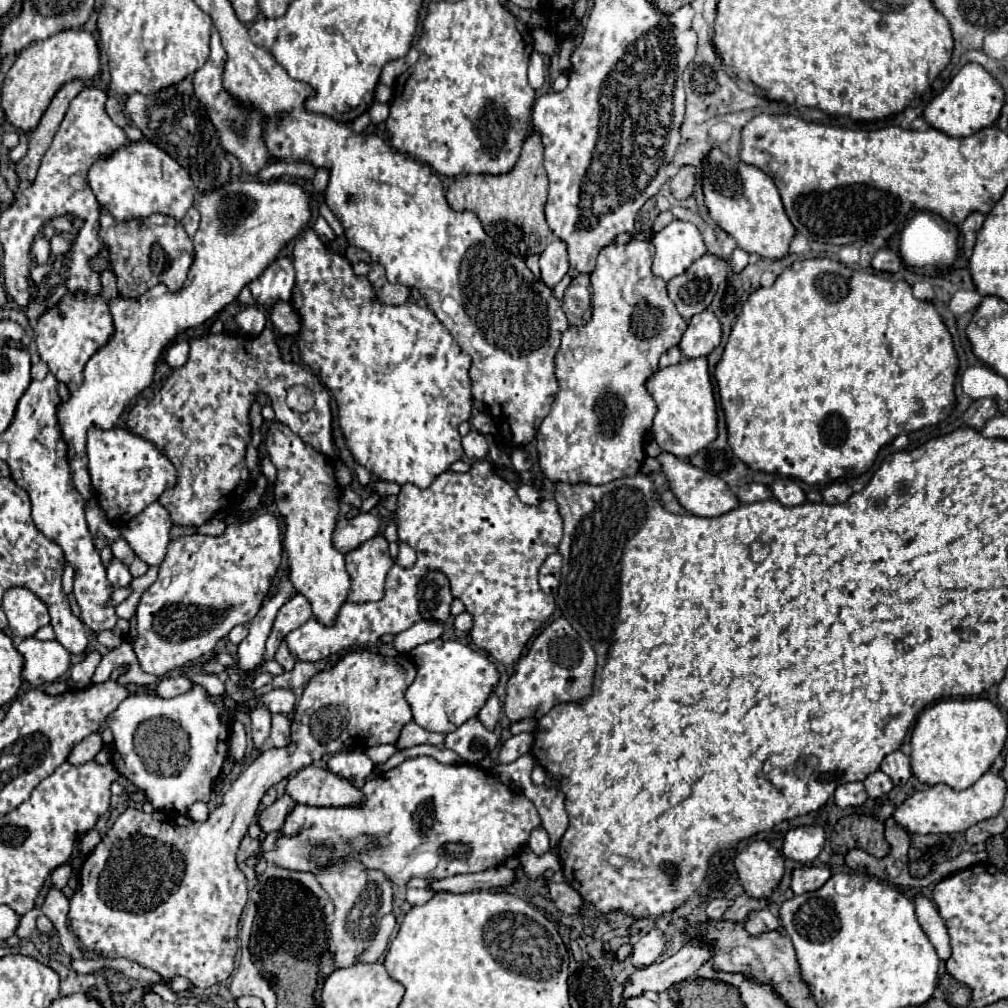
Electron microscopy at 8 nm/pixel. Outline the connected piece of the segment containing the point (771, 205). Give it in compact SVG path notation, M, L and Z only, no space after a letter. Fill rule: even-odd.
M712 146L712 150L702 162L700 178L704 190L704 204L710 212L710 218L726 234L734 236L742 250L768 260L780 260L788 254L794 226L784 212L774 180L766 172L740 160L728 158L718 146Z

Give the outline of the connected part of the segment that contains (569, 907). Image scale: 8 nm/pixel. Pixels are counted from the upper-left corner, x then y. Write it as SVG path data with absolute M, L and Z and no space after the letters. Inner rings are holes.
M548 870L548 872L544 872L544 878L548 880L550 898L554 900L556 908L562 914L568 914L568 916L582 916L582 898L580 898L580 894L566 882L562 882L562 884L552 882L553 874L552 870Z

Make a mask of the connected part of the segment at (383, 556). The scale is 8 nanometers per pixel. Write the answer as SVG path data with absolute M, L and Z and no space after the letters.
M374 536L350 550L346 554L346 570L352 578L352 586L346 602L362 604L382 598L386 574L392 564L394 560L388 554L388 540L384 536Z

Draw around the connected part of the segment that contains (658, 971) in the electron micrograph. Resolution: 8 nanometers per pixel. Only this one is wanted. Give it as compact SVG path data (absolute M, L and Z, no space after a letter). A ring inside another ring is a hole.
M692 938L680 952L674 956L656 962L648 968L636 970L630 976L630 986L624 988L624 998L640 996L644 990L668 990L672 984L682 982L686 978L696 978L696 972L702 964L710 960L710 948L698 940Z

